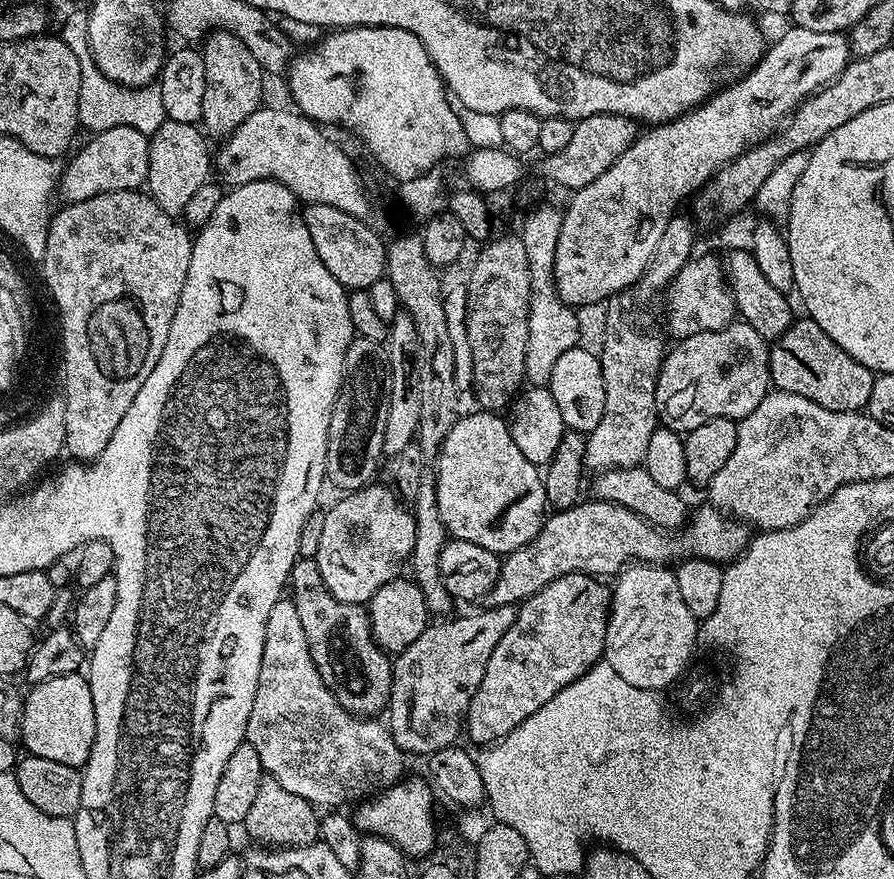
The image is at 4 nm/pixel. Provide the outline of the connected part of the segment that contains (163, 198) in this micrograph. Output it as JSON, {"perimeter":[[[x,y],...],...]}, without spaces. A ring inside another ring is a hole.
{"perimeter":[[[167,118],[162,122],[162,126],[158,126],[158,130],[152,133],[148,141],[150,166],[148,167],[146,191],[154,202],[158,202],[158,206],[162,206],[162,210],[166,210],[166,214],[177,218],[183,217],[186,210],[186,202],[190,202],[190,197],[201,186],[209,183],[211,176],[208,175],[213,175],[214,172],[214,156],[210,148],[208,152],[207,142],[209,143],[205,133],[197,125],[187,124],[186,122],[174,122]]]}

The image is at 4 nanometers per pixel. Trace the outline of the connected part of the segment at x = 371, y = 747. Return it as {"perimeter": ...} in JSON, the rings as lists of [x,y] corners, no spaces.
{"perimeter":[[[281,598],[274,606],[274,610],[270,610],[270,618],[266,618],[266,638],[262,646],[262,670],[258,670],[258,690],[254,694],[254,706],[250,706],[250,718],[246,722],[246,730],[244,735],[246,743],[254,746],[254,750],[258,750],[258,758],[262,758],[262,766],[265,773],[274,777],[278,782],[282,782],[282,786],[286,786],[286,790],[291,790],[294,794],[298,794],[298,798],[306,798],[313,806],[321,806],[320,804],[332,804],[328,806],[336,806],[339,800],[356,800],[363,801],[365,798],[375,796],[376,793],[384,791],[390,785],[399,783],[403,777],[405,753],[393,742],[390,736],[382,738],[364,738],[363,724],[357,717],[338,715],[338,705],[332,692],[323,684],[322,678],[315,668],[314,662],[311,660],[310,650],[306,642],[305,631],[302,630],[301,619],[291,599]]]}

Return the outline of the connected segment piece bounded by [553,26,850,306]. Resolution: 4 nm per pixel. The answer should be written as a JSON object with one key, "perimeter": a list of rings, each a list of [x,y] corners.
{"perimeter":[[[795,26],[789,29],[773,42],[769,52],[767,49],[761,55],[751,71],[732,82],[737,84],[729,83],[721,87],[699,107],[677,120],[649,127],[645,136],[644,133],[637,135],[626,154],[622,154],[622,158],[618,158],[618,162],[614,162],[606,174],[594,178],[590,186],[582,186],[571,193],[572,201],[568,209],[564,208],[562,212],[561,234],[553,262],[557,294],[566,305],[596,304],[623,288],[628,290],[636,285],[658,250],[658,242],[662,242],[666,226],[677,215],[676,207],[691,192],[699,193],[717,170],[731,164],[747,148],[753,148],[781,131],[782,125],[801,102],[842,74],[850,59],[850,45],[845,33],[819,32]]]}

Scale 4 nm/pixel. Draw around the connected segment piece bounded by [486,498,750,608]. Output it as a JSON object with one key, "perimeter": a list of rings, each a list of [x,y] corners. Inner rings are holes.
{"perimeter":[[[592,498],[589,504],[584,503],[577,502],[574,507],[561,512],[553,511],[529,544],[501,559],[498,582],[494,582],[486,597],[491,607],[519,605],[554,582],[554,578],[571,572],[612,578],[623,572],[629,562],[664,566],[672,555],[708,559],[714,564],[727,566],[742,555],[750,539],[749,525],[733,520],[711,506],[700,508],[697,512],[695,509],[677,535],[681,536],[672,541],[667,531],[653,526],[649,520],[643,520],[626,506],[599,498]]]}

